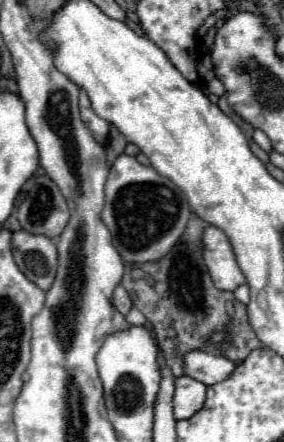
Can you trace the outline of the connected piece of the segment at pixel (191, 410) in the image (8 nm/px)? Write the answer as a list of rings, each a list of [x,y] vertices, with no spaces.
[[[181,376],[175,380],[175,394],[173,394],[173,416],[175,420],[191,418],[197,410],[201,410],[205,402],[207,386],[189,378]]]

